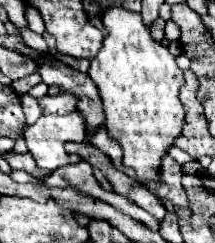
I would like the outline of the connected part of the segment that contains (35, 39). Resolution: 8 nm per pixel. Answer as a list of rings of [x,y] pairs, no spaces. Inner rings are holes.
[[[16,27],[16,29],[20,31],[20,35],[22,35],[22,39],[24,39],[24,43],[28,47],[32,47],[32,49],[44,49],[44,53],[48,53],[48,45],[46,45],[46,41],[44,41],[42,35],[30,31],[28,27]]]

